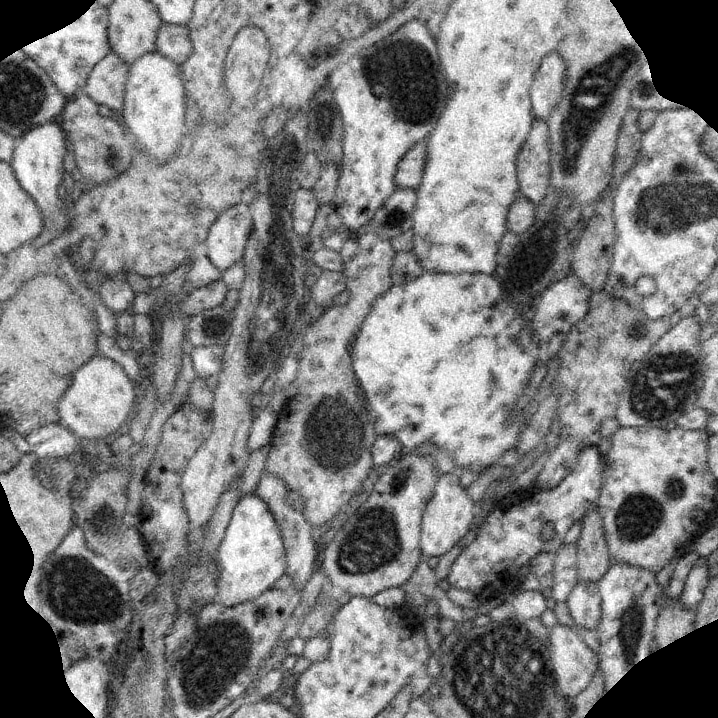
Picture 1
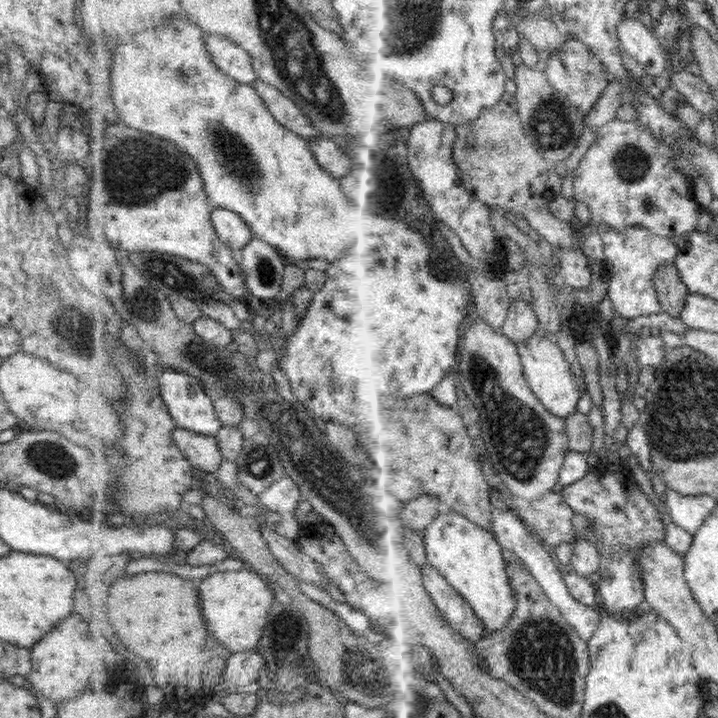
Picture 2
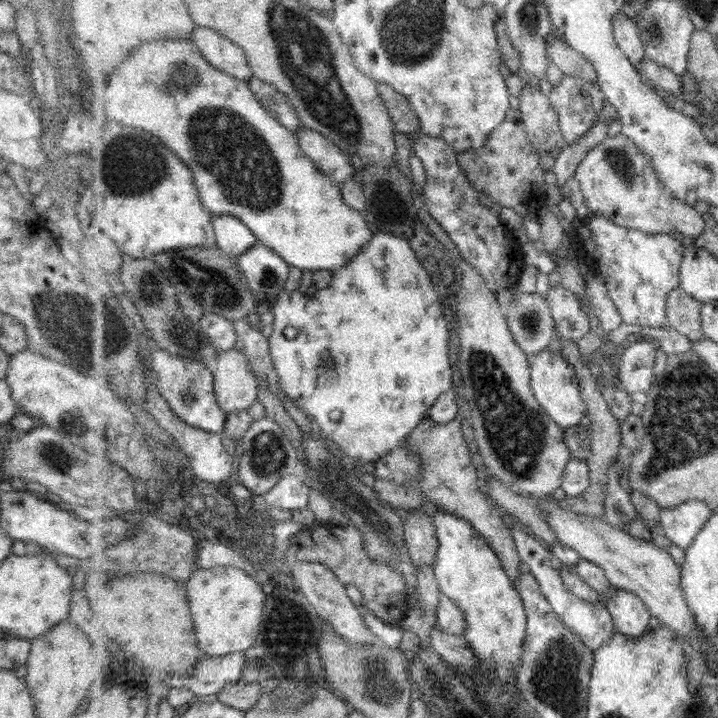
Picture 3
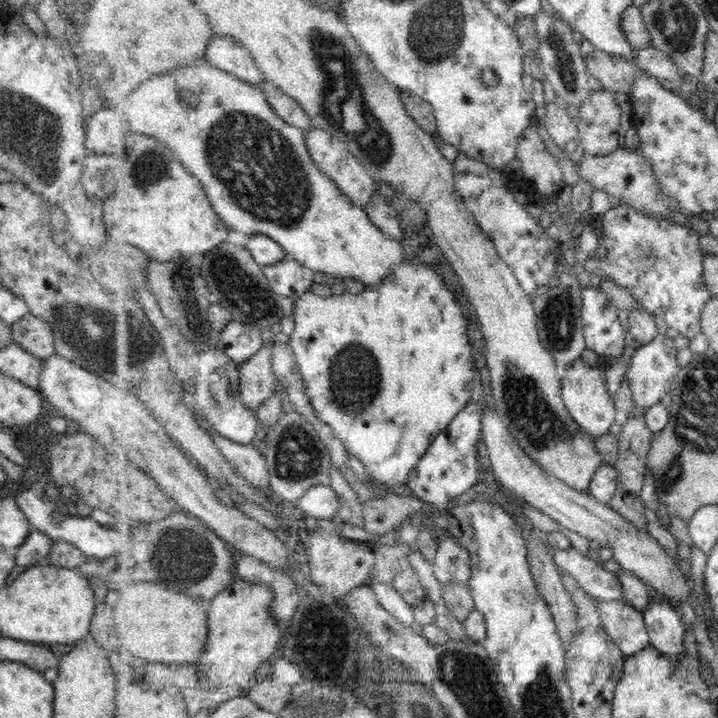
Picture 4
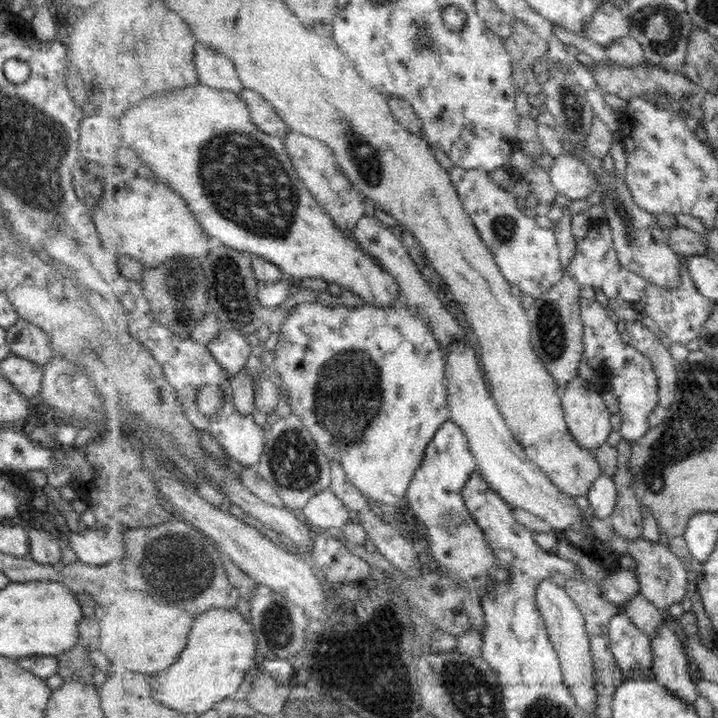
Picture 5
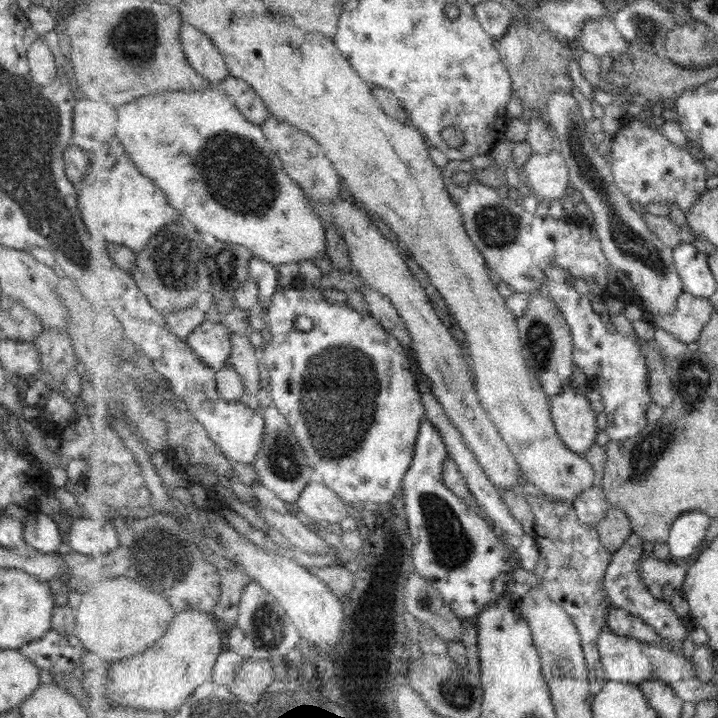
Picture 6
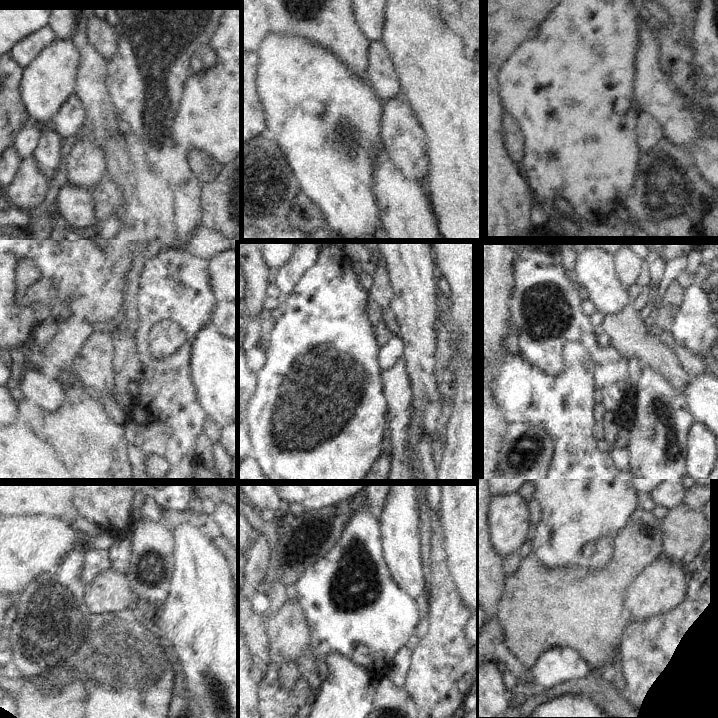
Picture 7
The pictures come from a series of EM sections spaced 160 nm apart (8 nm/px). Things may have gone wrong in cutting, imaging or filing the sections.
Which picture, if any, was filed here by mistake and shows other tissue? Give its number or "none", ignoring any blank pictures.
none

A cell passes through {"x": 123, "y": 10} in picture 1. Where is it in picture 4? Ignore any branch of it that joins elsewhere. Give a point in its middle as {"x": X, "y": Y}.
{"x": 11, "y": 360}

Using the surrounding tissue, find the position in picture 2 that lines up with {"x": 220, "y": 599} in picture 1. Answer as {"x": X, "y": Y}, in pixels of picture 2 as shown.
{"x": 481, "y": 602}

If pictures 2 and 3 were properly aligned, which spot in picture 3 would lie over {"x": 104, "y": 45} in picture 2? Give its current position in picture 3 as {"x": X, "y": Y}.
{"x": 104, "y": 39}

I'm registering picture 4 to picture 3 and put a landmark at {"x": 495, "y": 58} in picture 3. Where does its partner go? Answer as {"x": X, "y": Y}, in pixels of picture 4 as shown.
{"x": 516, "y": 59}

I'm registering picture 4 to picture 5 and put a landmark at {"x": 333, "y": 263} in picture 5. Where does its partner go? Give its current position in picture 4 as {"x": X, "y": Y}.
{"x": 344, "y": 256}

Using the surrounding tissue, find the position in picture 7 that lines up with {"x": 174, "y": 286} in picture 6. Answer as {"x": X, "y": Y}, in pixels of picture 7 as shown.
{"x": 231, "y": 215}

